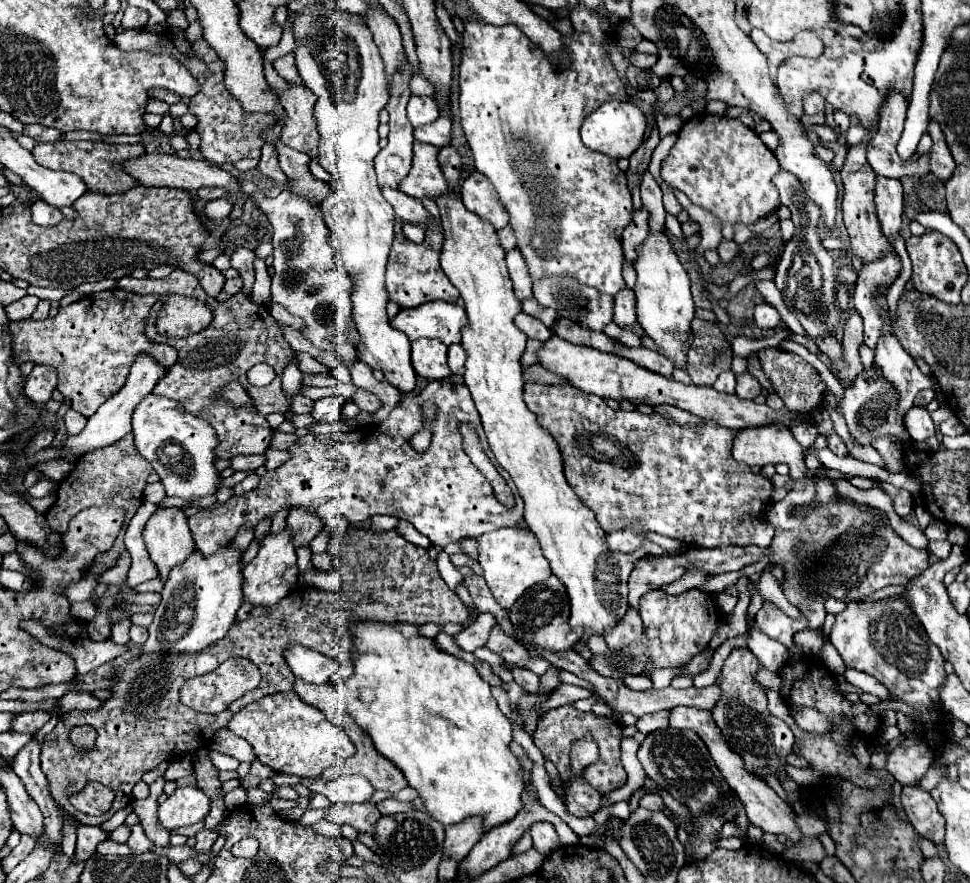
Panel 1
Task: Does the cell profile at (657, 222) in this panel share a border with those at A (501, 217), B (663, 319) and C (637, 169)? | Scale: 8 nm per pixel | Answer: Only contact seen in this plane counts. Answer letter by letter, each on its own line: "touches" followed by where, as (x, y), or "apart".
A: apart
B: touches (658, 231)
C: touches (640, 190)

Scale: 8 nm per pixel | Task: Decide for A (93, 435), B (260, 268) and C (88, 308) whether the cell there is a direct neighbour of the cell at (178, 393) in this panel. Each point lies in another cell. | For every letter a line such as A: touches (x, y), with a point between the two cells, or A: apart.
A: touches (157, 381)
B: touches (256, 301)
C: touches (146, 322)

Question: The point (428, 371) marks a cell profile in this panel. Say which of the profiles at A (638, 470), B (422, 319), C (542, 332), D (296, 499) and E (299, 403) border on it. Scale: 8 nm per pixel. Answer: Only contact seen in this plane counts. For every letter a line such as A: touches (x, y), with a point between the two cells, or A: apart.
A: apart
B: touches (431, 338)
C: apart
D: touches (437, 380)
E: apart

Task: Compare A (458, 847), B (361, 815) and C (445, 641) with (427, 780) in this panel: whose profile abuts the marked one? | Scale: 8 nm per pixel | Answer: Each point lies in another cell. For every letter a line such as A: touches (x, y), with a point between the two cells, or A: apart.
A: touches (466, 818)
B: apart
C: touches (448, 652)

